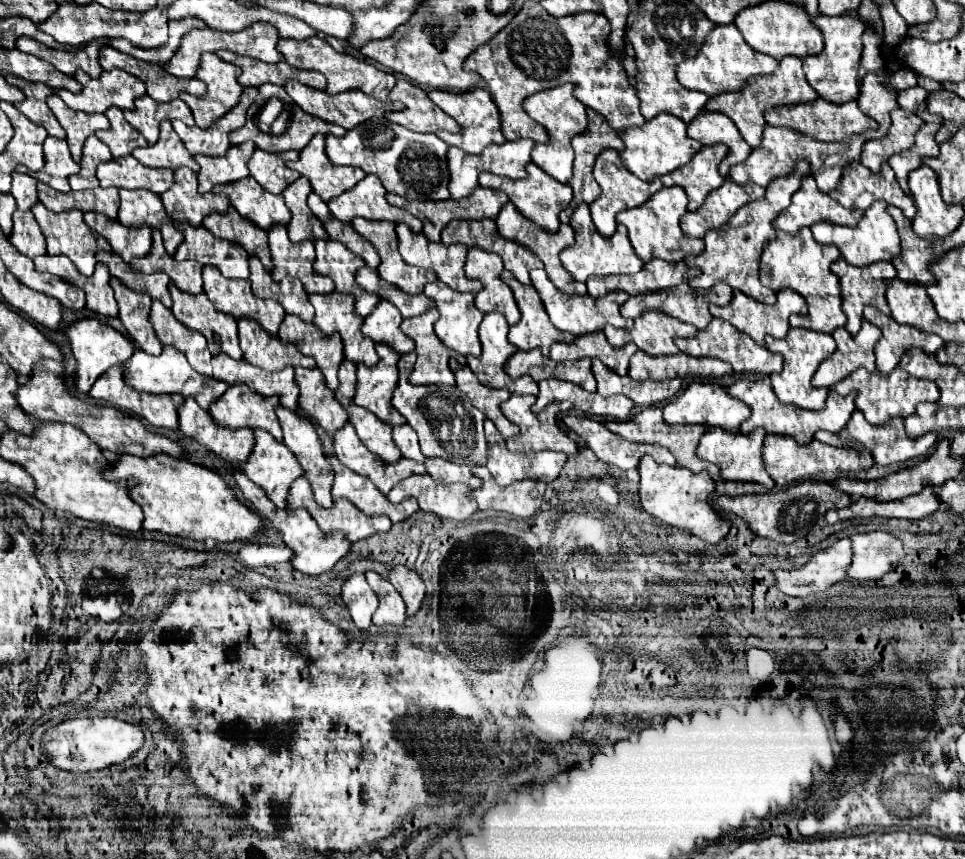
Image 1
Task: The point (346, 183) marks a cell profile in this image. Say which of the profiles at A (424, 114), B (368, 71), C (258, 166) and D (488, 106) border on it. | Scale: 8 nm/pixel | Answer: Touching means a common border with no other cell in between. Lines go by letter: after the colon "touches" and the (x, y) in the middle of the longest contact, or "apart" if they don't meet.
A: apart
B: apart
C: touches (292, 169)
D: apart

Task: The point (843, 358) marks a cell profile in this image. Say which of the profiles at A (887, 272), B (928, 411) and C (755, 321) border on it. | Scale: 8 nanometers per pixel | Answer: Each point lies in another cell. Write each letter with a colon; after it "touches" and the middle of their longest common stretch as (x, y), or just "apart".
A: touches (857, 331)
B: apart
C: apart

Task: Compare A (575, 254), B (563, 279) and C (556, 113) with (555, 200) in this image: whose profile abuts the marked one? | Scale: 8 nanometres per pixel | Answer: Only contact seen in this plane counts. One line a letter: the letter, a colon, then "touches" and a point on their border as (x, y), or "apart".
A: apart
B: touches (532, 220)
C: touches (547, 173)

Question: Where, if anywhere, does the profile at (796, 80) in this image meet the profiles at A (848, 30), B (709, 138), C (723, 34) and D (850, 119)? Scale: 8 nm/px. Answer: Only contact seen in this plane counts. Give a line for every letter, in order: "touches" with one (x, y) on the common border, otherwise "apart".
A: touches (807, 79)
B: touches (729, 118)
C: touches (747, 83)
D: touches (786, 104)

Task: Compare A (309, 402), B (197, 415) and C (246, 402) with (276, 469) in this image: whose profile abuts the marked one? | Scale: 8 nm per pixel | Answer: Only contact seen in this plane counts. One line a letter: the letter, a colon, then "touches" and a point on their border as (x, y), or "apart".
A: apart
B: touches (251, 451)
C: touches (270, 433)

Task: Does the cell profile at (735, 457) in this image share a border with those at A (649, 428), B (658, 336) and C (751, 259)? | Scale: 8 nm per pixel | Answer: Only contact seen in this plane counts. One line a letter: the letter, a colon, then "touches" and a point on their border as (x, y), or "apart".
A: touches (697, 445)
B: apart
C: apart

